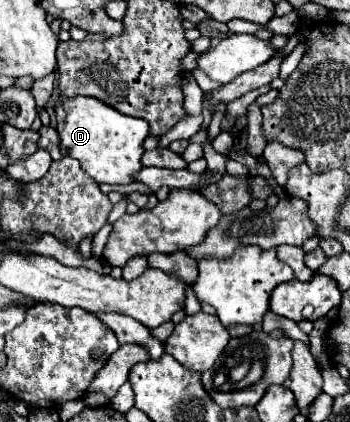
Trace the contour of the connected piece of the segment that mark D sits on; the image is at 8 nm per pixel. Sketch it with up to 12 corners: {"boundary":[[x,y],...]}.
{"boundary":[[60,98],[60,150],[96,184],[132,184],[148,122]]}

